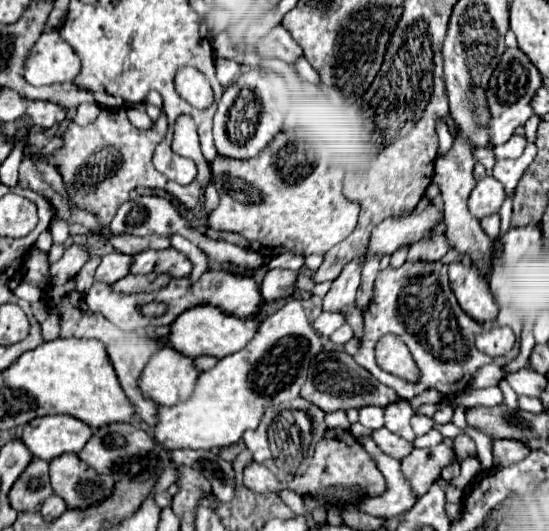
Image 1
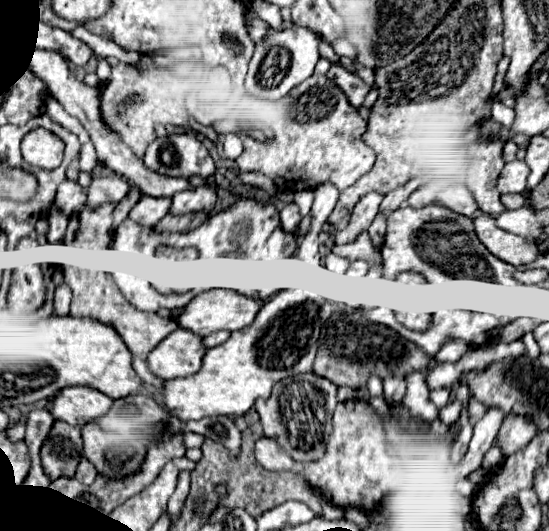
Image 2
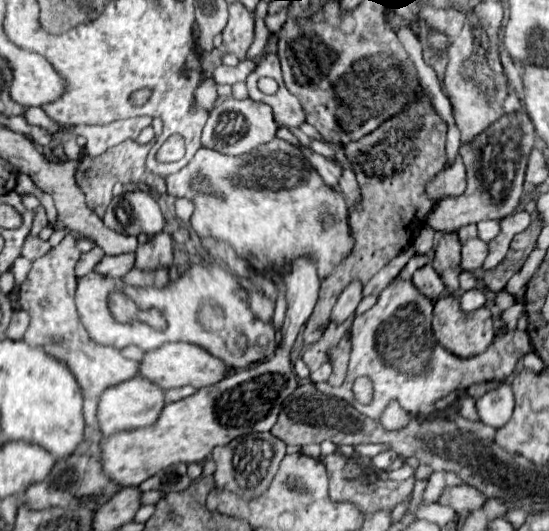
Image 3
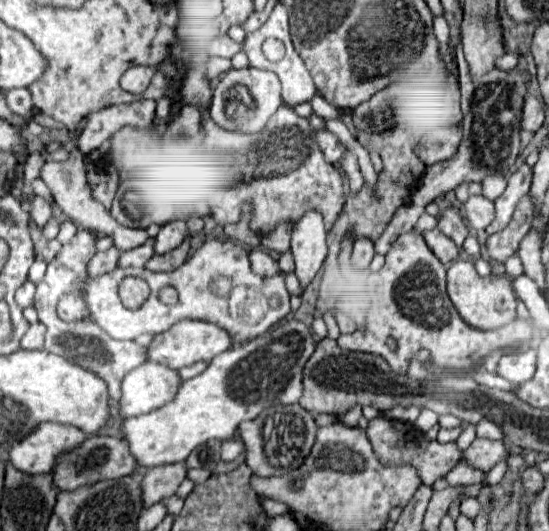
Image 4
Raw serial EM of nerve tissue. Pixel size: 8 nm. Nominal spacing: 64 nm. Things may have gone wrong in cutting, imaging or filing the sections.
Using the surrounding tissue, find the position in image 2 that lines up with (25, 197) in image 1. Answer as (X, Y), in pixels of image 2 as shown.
(54, 130)

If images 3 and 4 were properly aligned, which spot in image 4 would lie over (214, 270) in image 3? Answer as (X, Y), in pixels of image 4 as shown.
(225, 247)

